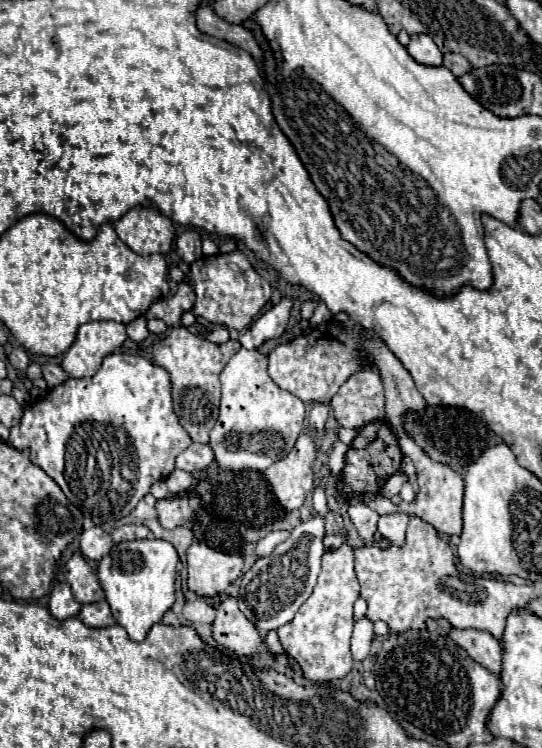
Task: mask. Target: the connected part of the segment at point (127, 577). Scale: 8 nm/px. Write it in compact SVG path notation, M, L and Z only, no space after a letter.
M144 539L114 545L108 555L108 561L104 557L98 563L98 577L106 593L106 601L110 603L112 615L116 623L128 631L128 637L132 641L136 643L144 641L148 629L154 623L160 623L162 615L174 605L176 565L178 565L178 553L174 545L162 539Z

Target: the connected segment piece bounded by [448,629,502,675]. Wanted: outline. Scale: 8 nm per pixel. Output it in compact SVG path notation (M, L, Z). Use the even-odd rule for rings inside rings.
M452 629L448 635L456 645L468 651L468 655L484 665L490 673L500 675L500 661L502 661L502 645L496 641L490 633L486 631L476 631L476 629Z

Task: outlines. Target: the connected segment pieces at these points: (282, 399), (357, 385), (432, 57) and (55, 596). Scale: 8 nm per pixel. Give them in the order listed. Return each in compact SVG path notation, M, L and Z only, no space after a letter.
M240 349L224 367L222 403L218 421L210 433L220 469L256 469L264 471L278 459L286 457L300 431L304 429L304 403L290 393L284 393L268 375L268 359L260 351Z
M362 369L354 373L332 397L330 407L340 427L358 429L384 417L384 385L378 373Z
M412 35L408 53L414 61L428 65L428 67L440 67L442 65L442 53L428 35Z
M58 583L50 593L50 613L64 621L68 617L76 617L80 613L80 603L74 599L68 583Z

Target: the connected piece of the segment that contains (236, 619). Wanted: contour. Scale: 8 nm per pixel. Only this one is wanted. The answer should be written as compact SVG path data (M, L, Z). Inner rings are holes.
M228 597L218 605L216 619L212 623L212 635L232 653L248 657L258 653L258 645L262 641L256 627L238 609L238 601L234 597Z

